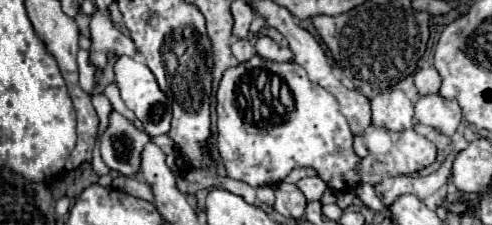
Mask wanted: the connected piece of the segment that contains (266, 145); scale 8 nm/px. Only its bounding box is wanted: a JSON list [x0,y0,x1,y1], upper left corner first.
[217,55,361,193]

